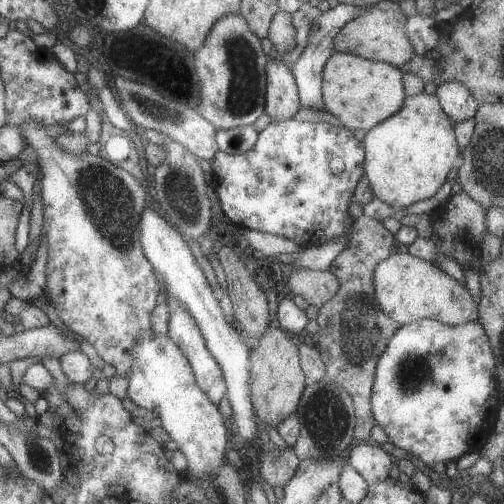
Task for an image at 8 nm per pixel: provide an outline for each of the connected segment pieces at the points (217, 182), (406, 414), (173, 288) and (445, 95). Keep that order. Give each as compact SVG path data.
M291 118L271 120L258 133L255 144L247 152L237 155L215 152L210 160L212 188L219 198L221 211L235 227L282 236L306 249L350 234L347 222L352 217L348 208L357 182L364 176L363 162L363 144L347 128L335 127L321 120L316 123Z
M425 318L417 320L416 322L411 322L407 325L401 325L400 328L395 330L391 338L387 340L387 345L385 350L379 356L377 360L372 390L370 395L370 406L371 414L375 424L379 425L385 435L387 435L388 442L396 446L397 448L404 450L407 454L414 455L421 462L427 466L431 467L436 463L441 462L442 464L448 464L450 462L457 462L458 459L462 458L467 453L479 452L488 437L493 433L493 424L495 423L497 410L499 409L502 397L502 391L500 389L500 383L494 373L495 360L493 354L491 354L491 346L489 340L485 335L483 326L478 321L467 322L467 324L447 326L443 325L441 322L431 318Z
M142 208L140 220L141 244L145 258L154 272L163 278L165 292L175 298L183 310L193 318L199 334L211 357L219 364L226 385L227 402L231 406L233 428L241 436L243 442L251 442L257 433L257 421L254 421L255 410L249 396L249 354L250 349L241 340L239 332L227 322L222 314L217 299L199 268L194 247L188 243L180 233L166 219L158 216L151 208Z
M447 82L437 87L439 107L454 125L471 120L476 114L477 104L469 90L459 82Z

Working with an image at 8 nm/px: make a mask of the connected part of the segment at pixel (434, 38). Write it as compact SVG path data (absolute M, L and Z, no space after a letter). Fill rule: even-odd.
M409 15L404 27L405 36L415 55L425 55L439 41L438 23L433 15Z

